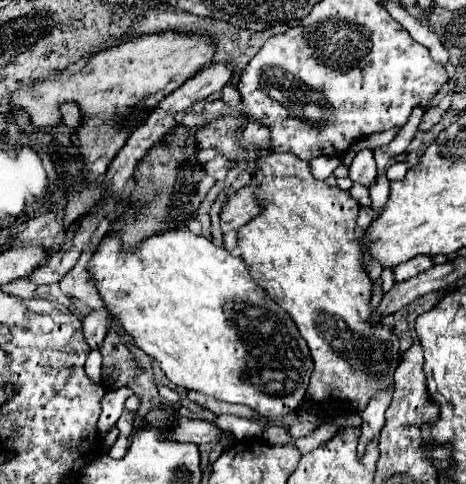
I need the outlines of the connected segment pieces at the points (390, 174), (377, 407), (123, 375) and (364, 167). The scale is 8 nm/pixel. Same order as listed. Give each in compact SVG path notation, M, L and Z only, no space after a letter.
M396 162L388 168L386 176L389 181L402 180L409 168L410 164L405 162Z
M392 388L378 392L366 406L366 410L360 414L362 416L362 426L360 426L360 452L364 452L366 444L378 436L378 432L384 426L384 412L392 402Z
M118 326L116 330L110 330L108 336L104 338L104 344L100 348L102 354L102 386L106 390L118 390L128 384L132 376L138 374L136 362L128 348L124 346L124 340L128 342L130 338L126 332Z
M362 150L354 156L354 160L348 168L348 178L366 188L376 184L376 162L374 162L372 150Z

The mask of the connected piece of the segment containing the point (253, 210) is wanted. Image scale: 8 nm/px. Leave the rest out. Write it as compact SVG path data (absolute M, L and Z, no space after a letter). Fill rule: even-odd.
M244 186L238 192L228 194L226 204L220 212L220 228L224 234L230 230L240 230L240 226L250 222L258 214L260 208L254 200L254 186Z

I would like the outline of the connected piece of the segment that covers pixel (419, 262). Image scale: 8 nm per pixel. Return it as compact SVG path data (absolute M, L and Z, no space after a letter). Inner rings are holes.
M418 256L418 258L410 260L410 262L404 262L402 266L394 268L394 282L402 282L402 280L408 280L408 278L414 278L414 276L422 274L424 270L428 270L430 266L434 266L434 262L428 256Z

